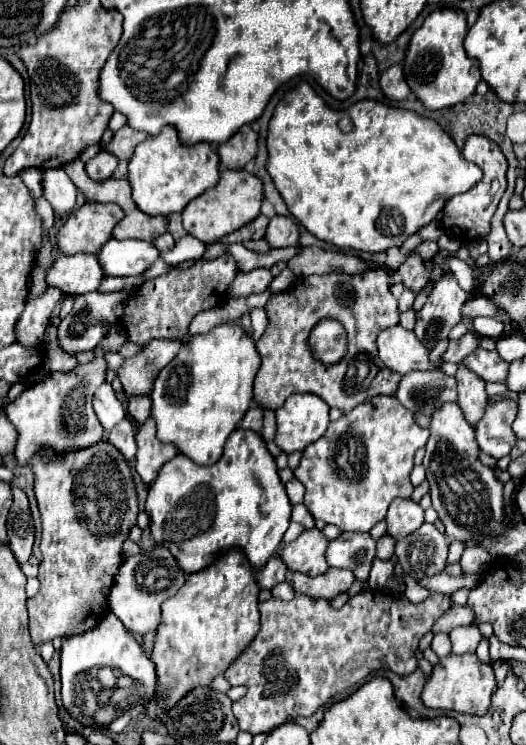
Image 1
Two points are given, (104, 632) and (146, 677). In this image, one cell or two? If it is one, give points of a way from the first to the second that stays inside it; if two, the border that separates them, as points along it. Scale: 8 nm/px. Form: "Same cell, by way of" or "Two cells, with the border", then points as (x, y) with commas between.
Same cell, by way of (128, 667), (139, 673)

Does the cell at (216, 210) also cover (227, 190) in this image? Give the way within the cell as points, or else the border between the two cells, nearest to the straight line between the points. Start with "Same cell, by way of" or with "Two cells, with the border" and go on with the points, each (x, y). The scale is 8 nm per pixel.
Same cell, by way of (224, 200)

